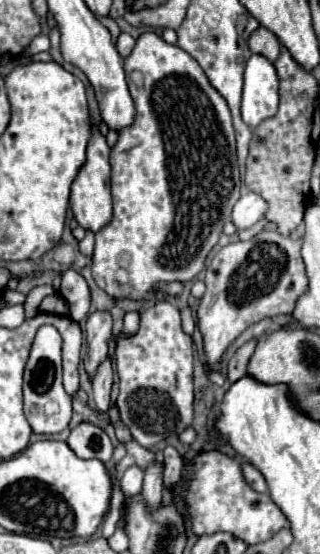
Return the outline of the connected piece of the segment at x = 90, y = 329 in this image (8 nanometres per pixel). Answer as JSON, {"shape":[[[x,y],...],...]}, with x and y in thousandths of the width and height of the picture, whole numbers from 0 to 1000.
{"shape":[[[297,561],[272,572],[272,637],[259,659],[278,684],[297,681],[309,659],[334,648],[347,587],[347,569],[334,561]]]}

